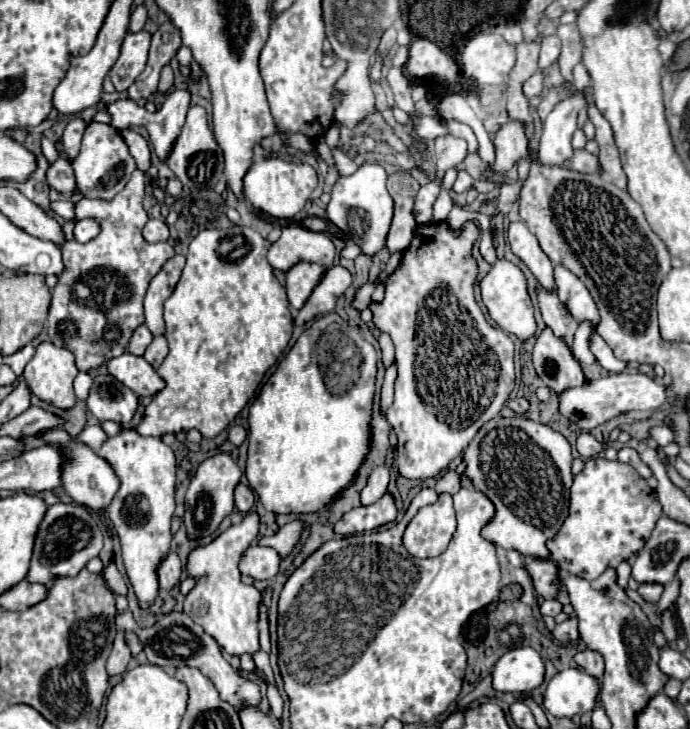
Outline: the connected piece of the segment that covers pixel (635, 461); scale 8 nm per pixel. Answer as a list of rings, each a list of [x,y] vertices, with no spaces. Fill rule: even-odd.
[[[624,446],[622,450],[618,450],[618,460],[620,460],[620,462],[624,462],[624,464],[634,466],[642,476],[650,476],[650,468],[640,460],[640,456],[638,456],[638,452],[636,452],[634,448]]]

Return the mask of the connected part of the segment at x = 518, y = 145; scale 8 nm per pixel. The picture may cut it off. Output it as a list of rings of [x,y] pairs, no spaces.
[[[510,120],[506,122],[494,138],[494,148],[496,148],[496,162],[492,166],[494,172],[508,172],[520,158],[528,156],[528,136],[524,122],[520,120]]]

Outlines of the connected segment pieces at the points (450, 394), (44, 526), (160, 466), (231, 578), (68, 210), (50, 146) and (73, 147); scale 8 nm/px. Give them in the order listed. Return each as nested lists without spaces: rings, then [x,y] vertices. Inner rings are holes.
[[[446,220],[442,222],[430,222],[430,224],[422,224],[416,228],[414,240],[410,242],[410,246],[402,252],[402,260],[396,266],[396,270],[386,276],[386,278],[378,278],[374,280],[376,284],[384,284],[384,300],[382,302],[370,302],[370,310],[374,314],[374,324],[380,332],[390,334],[394,346],[396,346],[396,368],[398,368],[398,376],[396,376],[396,384],[394,384],[394,404],[388,408],[386,412],[386,420],[390,422],[390,426],[394,428],[396,436],[398,436],[398,472],[404,478],[416,478],[416,480],[426,480],[426,478],[434,478],[440,476],[442,470],[448,468],[448,464],[462,454],[462,450],[470,444],[470,440],[476,436],[476,432],[482,428],[484,422],[496,418],[500,414],[500,410],[506,406],[512,390],[514,390],[514,342],[510,340],[510,336],[506,332],[502,332],[498,326],[492,326],[486,318],[484,312],[476,300],[476,278],[478,278],[478,264],[476,258],[472,256],[472,246],[476,240],[480,240],[480,228],[468,220],[462,224],[460,234],[456,234],[456,230],[450,228],[450,224]]]
[[[54,504],[46,510],[34,544],[34,554],[28,570],[28,582],[48,584],[54,578],[76,576],[88,560],[100,554],[104,540],[102,526],[80,506],[74,504]]]
[[[122,428],[116,436],[110,436],[98,456],[104,458],[120,480],[120,490],[114,496],[108,516],[112,528],[122,544],[122,560],[132,588],[140,600],[140,606],[150,606],[158,592],[158,578],[154,568],[158,560],[170,550],[170,520],[174,516],[174,484],[176,484],[176,460],[170,446],[162,438],[144,438],[134,428]]]
[[[250,512],[244,516],[242,524],[230,526],[210,544],[198,544],[186,562],[188,576],[196,580],[196,586],[188,592],[184,600],[184,614],[188,614],[196,624],[200,624],[226,652],[230,654],[254,654],[258,646],[258,604],[260,590],[246,586],[240,574],[240,558],[254,542],[258,534],[258,514]]]
[[[58,202],[58,204],[52,204],[52,208],[64,220],[74,220],[74,204],[72,202]]]
[[[43,136],[41,140],[41,148],[48,163],[52,163],[58,159],[58,152],[53,141],[50,139]]]
[[[74,118],[74,120],[68,122],[68,126],[64,130],[64,136],[62,136],[62,142],[64,142],[64,148],[66,148],[68,160],[74,160],[74,156],[78,154],[78,144],[80,144],[82,132],[84,132],[84,120]]]

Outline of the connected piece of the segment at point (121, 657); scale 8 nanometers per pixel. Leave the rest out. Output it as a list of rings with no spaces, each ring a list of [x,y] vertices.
[[[118,630],[116,638],[114,638],[114,646],[112,646],[112,654],[108,658],[108,664],[106,664],[106,670],[110,676],[116,676],[116,674],[122,674],[130,662],[132,654],[130,654],[130,648],[128,648],[128,642],[126,642],[126,632],[124,630]]]

